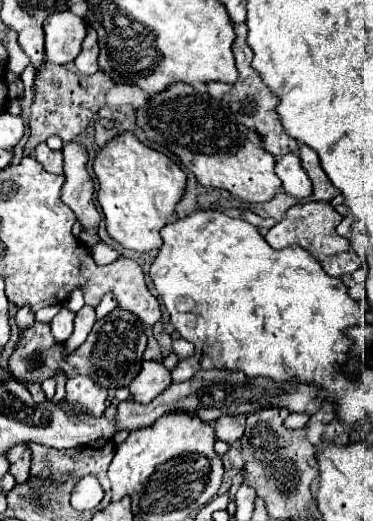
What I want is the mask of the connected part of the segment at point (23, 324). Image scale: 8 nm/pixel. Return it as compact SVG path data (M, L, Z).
M30 306L18 308L18 312L16 312L16 322L18 322L18 328L20 328L20 330L24 330L24 328L28 328L28 326L34 324L34 314L32 314Z

